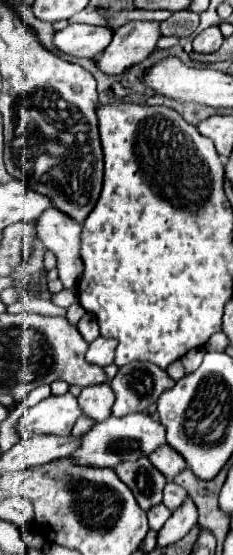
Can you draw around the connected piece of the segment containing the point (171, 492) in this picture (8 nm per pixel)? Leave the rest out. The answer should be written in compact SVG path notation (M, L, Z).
M166 482L166 486L164 486L164 504L170 508L170 510L174 510L174 508L178 508L178 504L182 504L182 500L186 498L186 490L182 488L182 486L178 486L178 484L174 484L174 482Z

